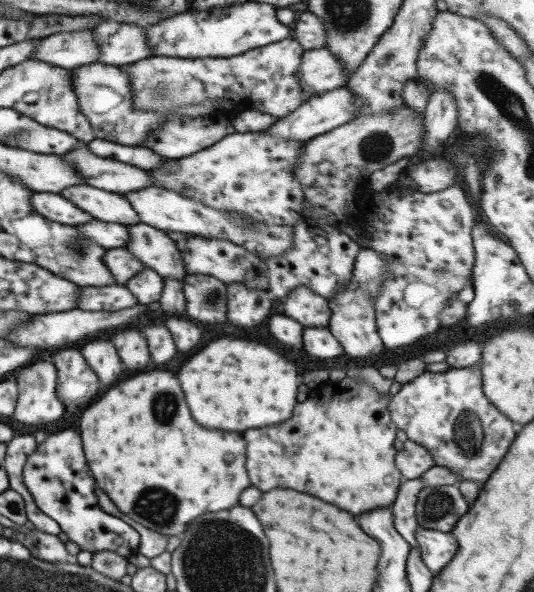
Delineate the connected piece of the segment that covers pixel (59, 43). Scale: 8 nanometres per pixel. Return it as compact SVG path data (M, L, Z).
M90 30L60 32L41 38L33 46L29 58L52 66L73 69L97 62L98 48Z

